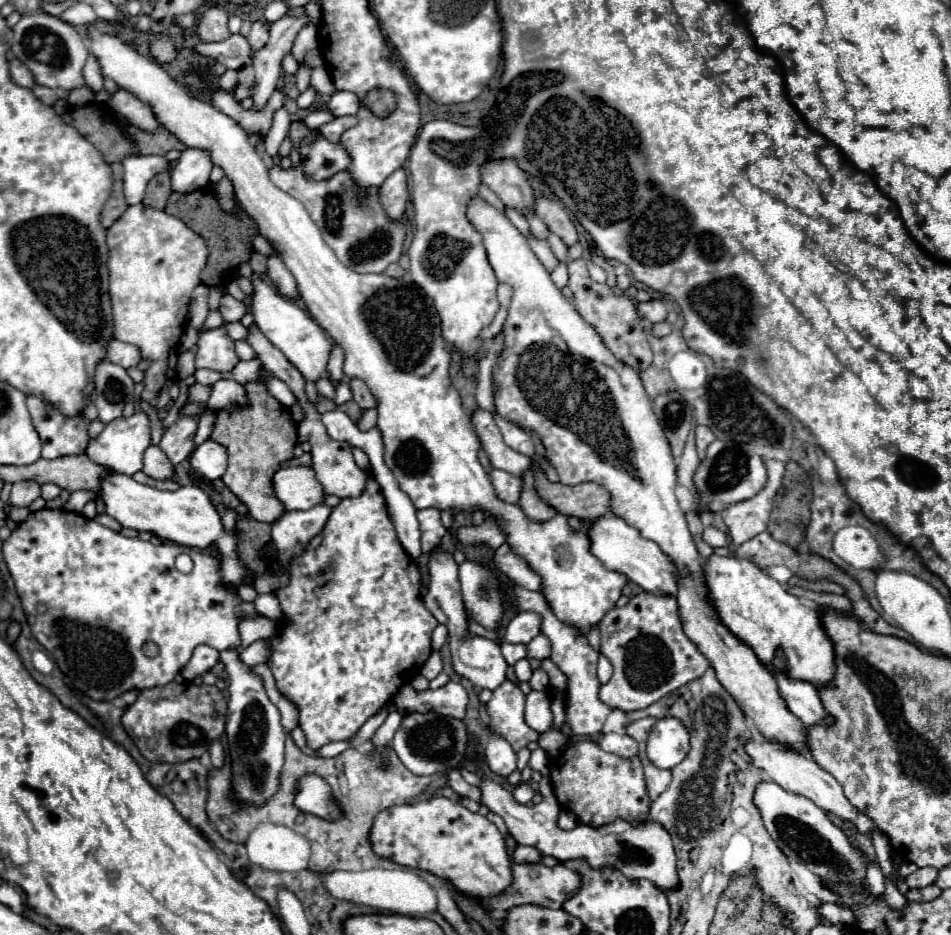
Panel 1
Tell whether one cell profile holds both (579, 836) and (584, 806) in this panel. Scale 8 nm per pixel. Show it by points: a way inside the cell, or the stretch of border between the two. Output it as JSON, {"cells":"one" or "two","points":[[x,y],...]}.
{"cells":"two","points":[[579,824],[598,828],[619,818],[626,818],[628,821],[633,822],[649,818]]}

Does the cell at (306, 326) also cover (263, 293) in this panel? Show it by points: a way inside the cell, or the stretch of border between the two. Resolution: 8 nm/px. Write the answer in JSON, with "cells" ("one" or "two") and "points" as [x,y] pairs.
{"cells":"one","points":[[279,319]]}

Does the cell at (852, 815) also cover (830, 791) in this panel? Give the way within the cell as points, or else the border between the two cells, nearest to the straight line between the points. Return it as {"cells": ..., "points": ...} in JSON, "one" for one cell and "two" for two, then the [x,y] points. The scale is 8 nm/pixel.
{"cells":"one","points":[[835,804]]}

